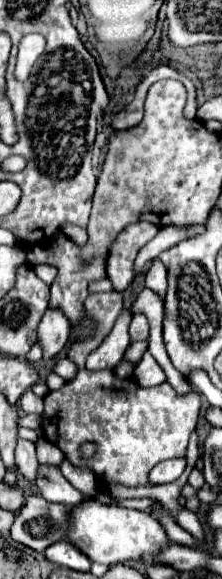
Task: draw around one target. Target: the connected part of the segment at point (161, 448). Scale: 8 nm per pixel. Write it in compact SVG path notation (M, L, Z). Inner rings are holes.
M117 291L91 293L87 297L85 313L89 319L93 319L95 331L91 335L77 337L67 349L67 359L77 365L77 375L71 381L65 381L61 389L49 391L43 397L45 401L45 411L41 415L43 437L51 441L55 447L59 447L65 459L73 467L91 469L101 489L107 489L111 483L119 483L125 487L141 487L141 485L151 487L149 471L159 461L185 455L189 435L197 425L201 409L199 393L179 397L169 383L161 383L159 387L147 389L141 387L135 379L119 379L113 369L89 371L85 367L83 359L89 355L89 347L97 347L97 341L103 341L111 333L121 311L123 311L123 295ZM109 393L115 395L113 401L103 397ZM85 441L93 441L99 445L97 453L91 459L83 459L79 455L79 447Z

